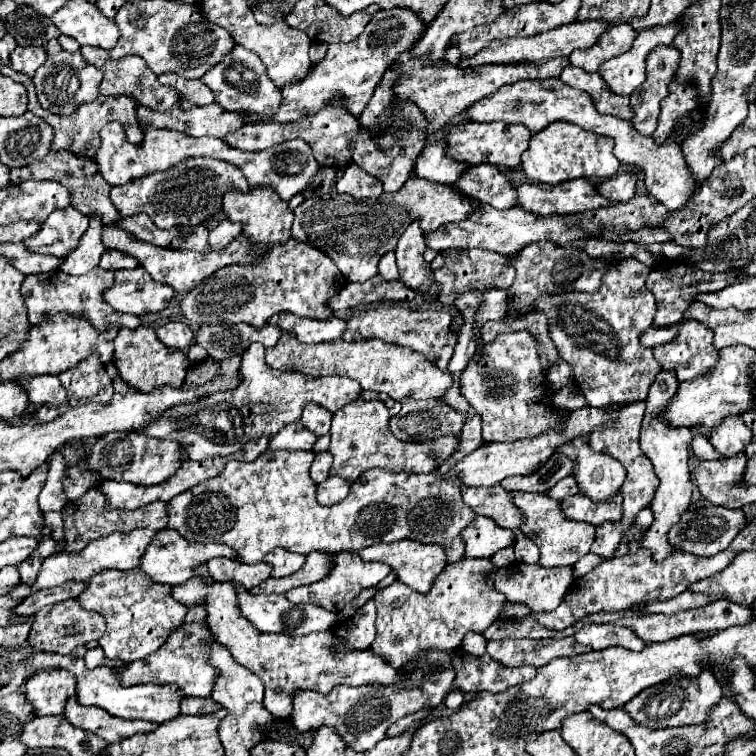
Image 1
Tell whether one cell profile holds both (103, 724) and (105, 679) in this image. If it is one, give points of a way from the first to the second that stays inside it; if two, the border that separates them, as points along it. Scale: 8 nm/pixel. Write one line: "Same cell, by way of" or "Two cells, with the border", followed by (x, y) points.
Two cells, with the border (76, 694), (79, 703), (83, 705), (101, 707), (109, 715), (114, 715), (116, 718), (143, 720), (144, 722), (154, 723), (156, 726)

